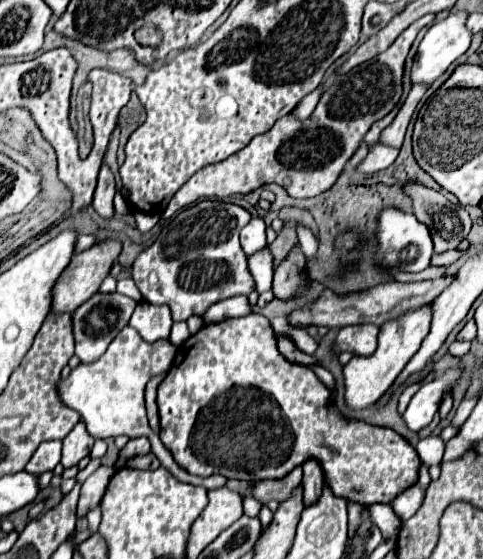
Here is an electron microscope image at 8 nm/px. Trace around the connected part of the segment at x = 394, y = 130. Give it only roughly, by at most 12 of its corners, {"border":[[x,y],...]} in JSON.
{"border":[[414,85],[392,125],[384,145],[402,147],[406,127],[428,85]]}

